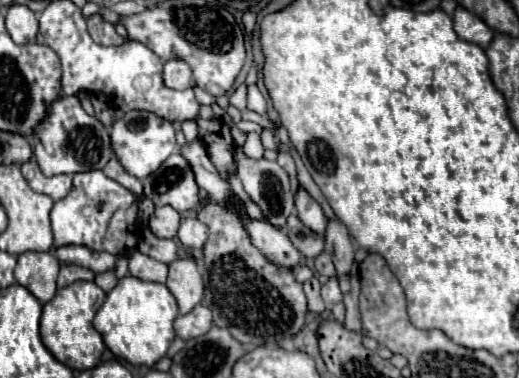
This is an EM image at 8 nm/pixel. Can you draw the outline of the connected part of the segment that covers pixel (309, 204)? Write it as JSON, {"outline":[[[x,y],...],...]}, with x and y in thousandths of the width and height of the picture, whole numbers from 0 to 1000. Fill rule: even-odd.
{"outline":[[[578,500],[574,516],[570,516],[570,563],[574,563],[578,585],[582,585],[593,606],[601,606],[601,611],[613,616],[613,622],[624,622],[632,579],[628,579],[628,569],[620,563],[617,542],[613,542],[586,500]]]}

